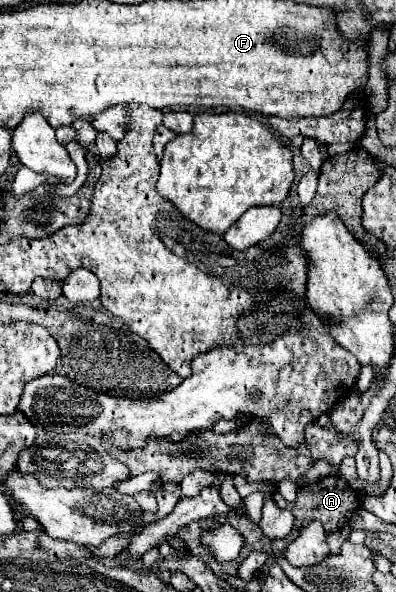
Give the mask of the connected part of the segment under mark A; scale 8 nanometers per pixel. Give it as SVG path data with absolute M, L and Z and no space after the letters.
M326 476L326 478L320 478L316 480L314 484L306 484L298 490L298 496L296 496L296 502L288 504L278 492L274 494L274 502L278 504L278 508L284 508L284 510L290 510L294 514L294 526L300 524L300 530L312 522L312 520L320 520L324 530L330 532L330 530L340 530L340 528L346 528L348 520L352 518L352 514L360 508L360 498L350 490L350 484L344 482L342 476Z

